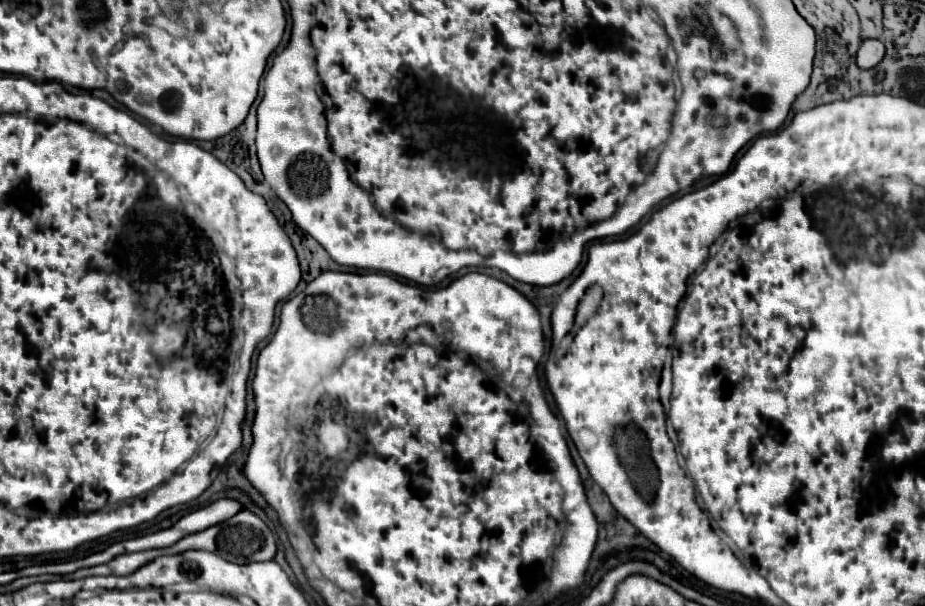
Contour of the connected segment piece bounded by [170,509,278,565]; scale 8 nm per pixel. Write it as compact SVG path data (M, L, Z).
M242 509L240 513L236 513L232 519L218 523L214 527L208 527L206 531L198 531L198 533L190 533L186 537L182 537L174 547L170 547L170 551L178 553L178 551L186 551L186 549L206 549L210 553L216 553L218 557L230 561L230 563L252 563L252 561L270 561L274 559L278 547L276 547L276 537L270 531L270 527L252 511Z

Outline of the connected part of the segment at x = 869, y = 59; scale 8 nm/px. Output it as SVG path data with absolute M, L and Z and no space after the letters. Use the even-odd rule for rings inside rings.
M864 39L860 49L858 49L856 63L862 69L872 69L882 61L884 53L886 53L886 47L884 47L884 43L880 39Z

